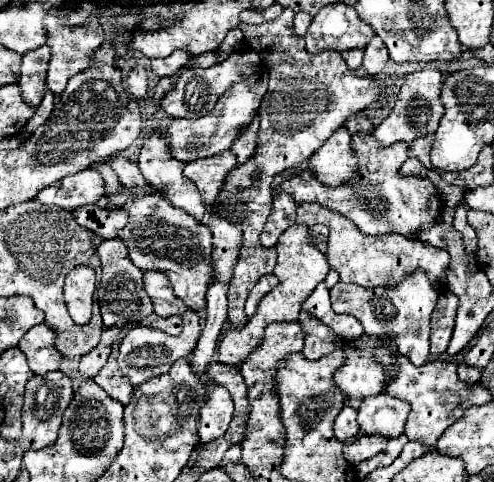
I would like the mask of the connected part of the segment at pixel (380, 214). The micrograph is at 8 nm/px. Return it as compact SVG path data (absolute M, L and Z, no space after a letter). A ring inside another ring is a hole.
M353 134L351 136L351 148L357 154L357 178L351 184L343 184L341 188L331 188L323 184L311 170L303 170L295 174L293 178L283 180L275 194L291 194L295 204L303 202L317 202L333 212L343 214L351 222L357 224L357 228L363 234L413 234L421 228L429 228L431 220L437 220L441 212L441 200L437 196L437 188L429 180L421 178L403 178L397 176L401 164L407 160L407 144L397 142L391 146L381 146L373 134Z

